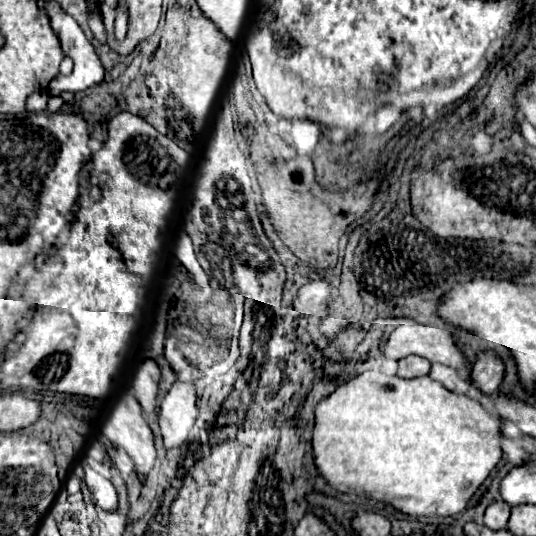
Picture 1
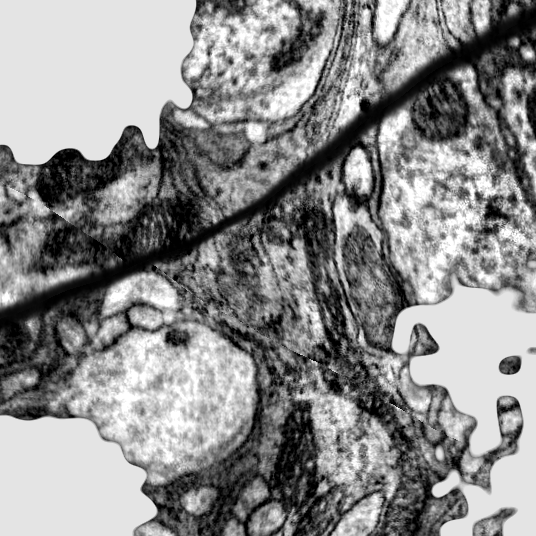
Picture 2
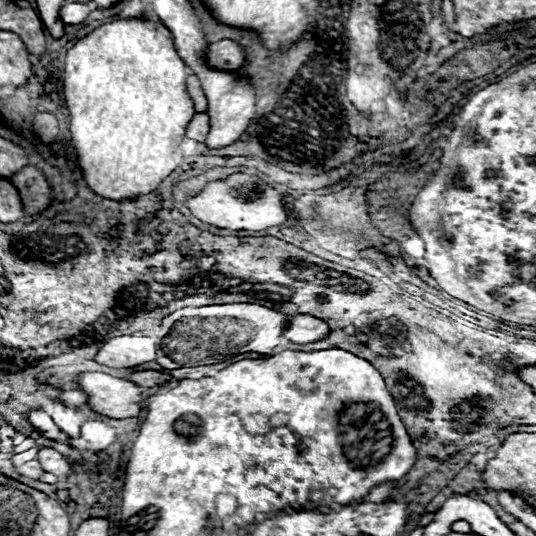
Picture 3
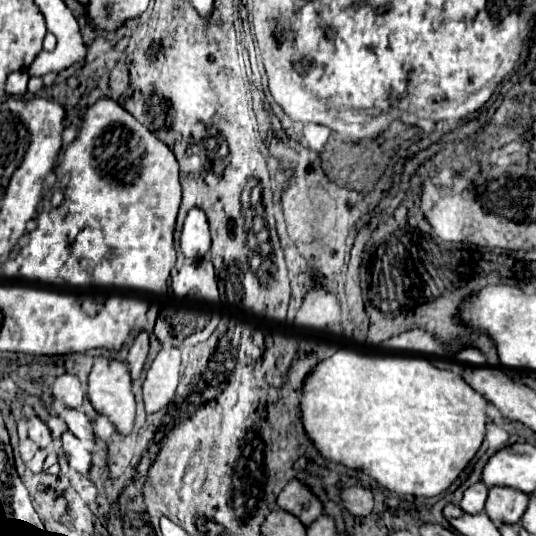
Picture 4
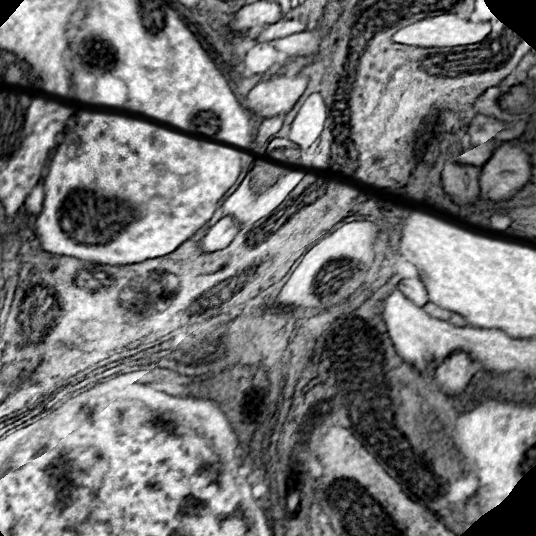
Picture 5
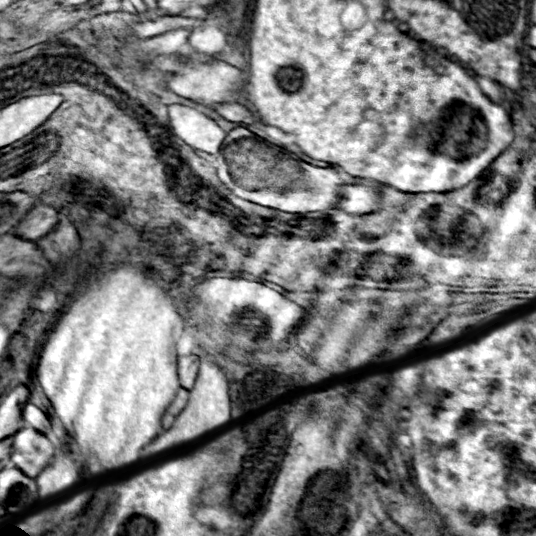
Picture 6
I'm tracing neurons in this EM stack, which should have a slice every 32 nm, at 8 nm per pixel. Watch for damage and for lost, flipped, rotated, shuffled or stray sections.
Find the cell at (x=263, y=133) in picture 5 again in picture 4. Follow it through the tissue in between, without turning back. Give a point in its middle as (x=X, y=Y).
(x=138, y=353)

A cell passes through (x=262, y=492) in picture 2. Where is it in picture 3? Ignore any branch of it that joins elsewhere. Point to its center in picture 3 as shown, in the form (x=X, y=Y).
(x=36, y=193)

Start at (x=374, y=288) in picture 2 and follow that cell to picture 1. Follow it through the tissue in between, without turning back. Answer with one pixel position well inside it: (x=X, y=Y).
(x=206, y=335)

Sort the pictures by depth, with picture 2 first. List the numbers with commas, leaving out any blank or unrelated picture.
2, 1, 4, 3, 6, 5

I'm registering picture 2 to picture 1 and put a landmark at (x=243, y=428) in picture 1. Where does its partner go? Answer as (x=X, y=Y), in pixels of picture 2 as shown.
(x=326, y=386)

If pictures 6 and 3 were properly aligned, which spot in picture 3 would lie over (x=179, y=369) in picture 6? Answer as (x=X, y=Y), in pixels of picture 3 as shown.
(x=191, y=125)

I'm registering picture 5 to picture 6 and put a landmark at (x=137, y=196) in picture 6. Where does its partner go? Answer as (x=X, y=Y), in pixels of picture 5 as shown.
(x=388, y=152)

